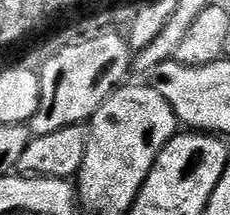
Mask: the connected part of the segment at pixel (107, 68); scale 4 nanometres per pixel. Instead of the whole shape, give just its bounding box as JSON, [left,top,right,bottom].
[27,30,131,136]

